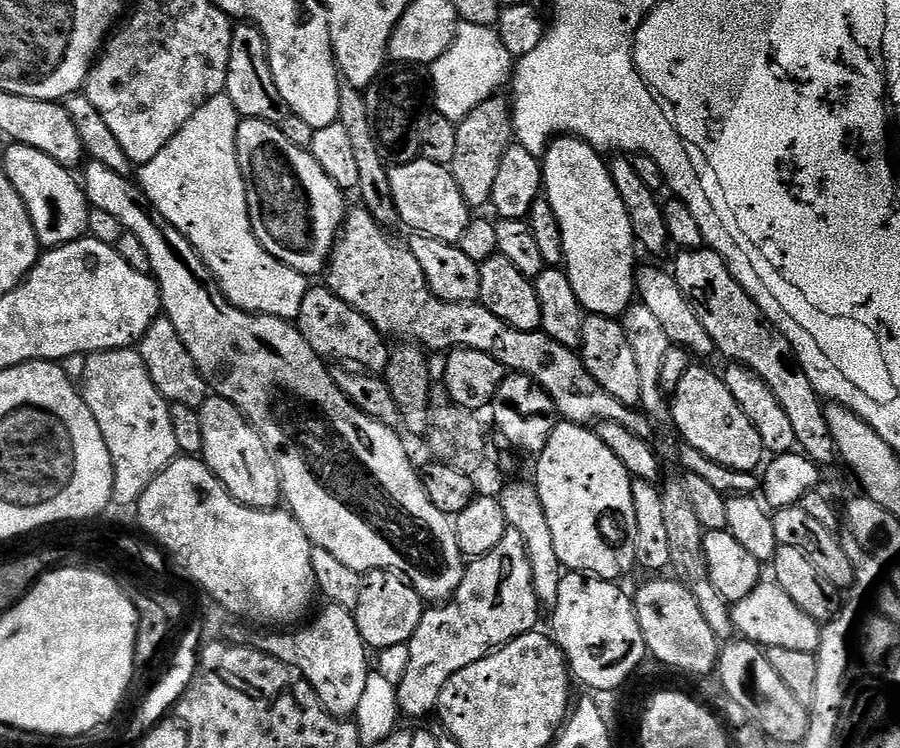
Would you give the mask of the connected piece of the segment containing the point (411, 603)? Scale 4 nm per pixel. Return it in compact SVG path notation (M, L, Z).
M386 570L365 572L360 578L358 606L354 613L358 634L362 634L365 644L372 650L407 644L414 630L418 630L418 622L422 622L425 607L426 601L400 573Z

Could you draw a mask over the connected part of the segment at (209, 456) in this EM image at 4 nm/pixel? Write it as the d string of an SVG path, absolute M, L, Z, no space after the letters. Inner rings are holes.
M209 395L198 411L202 422L202 459L209 470L224 483L237 504L275 509L282 500L280 475L274 458L270 458L270 450L266 450L266 442L262 442L247 418L226 398Z

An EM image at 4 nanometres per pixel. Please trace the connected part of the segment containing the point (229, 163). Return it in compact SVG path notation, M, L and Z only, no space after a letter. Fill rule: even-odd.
M227 94L210 98L192 115L190 122L186 122L186 126L182 126L182 130L178 130L178 134L174 134L174 138L170 138L170 142L166 142L166 146L162 150L158 150L158 154L154 154L154 158L150 158L150 162L139 165L138 187L144 193L147 203L151 204L155 211L160 212L162 218L166 218L166 222L170 222L170 226L178 229L196 247L196 252L204 260L204 265L218 281L220 291L223 292L231 304L238 306L244 312L252 312L255 316L273 316L279 320L294 322L298 318L298 310L302 310L302 298L306 291L306 277L298 270L286 266L278 258L271 256L260 245L255 234L252 233L252 223L250 222L248 203L246 202L246 182L242 178L242 170L238 166L238 154L236 153L236 135L238 134L238 126L241 119L240 111L236 109L234 102L230 102Z

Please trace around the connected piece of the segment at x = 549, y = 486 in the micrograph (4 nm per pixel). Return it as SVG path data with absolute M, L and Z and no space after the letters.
M567 422L557 423L556 428L546 442L546 446L538 453L537 460L540 461L536 464L534 483L538 494L542 498L542 510L546 510L546 522L550 522L550 534L554 537L554 550L558 553L561 565L568 572L582 572L597 580L619 581L621 579L619 576L626 575L636 564L636 555L634 554L636 523L634 522L634 494L632 493L633 477L629 476L626 466L622 466L622 462L618 462L615 454L607 448L606 442L602 442L602 438L598 438L591 427Z

